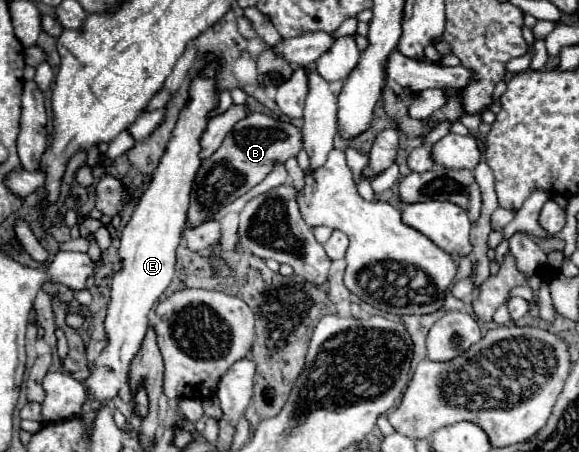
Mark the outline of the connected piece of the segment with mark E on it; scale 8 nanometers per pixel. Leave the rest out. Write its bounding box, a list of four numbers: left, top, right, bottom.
[84,59,220,433]

